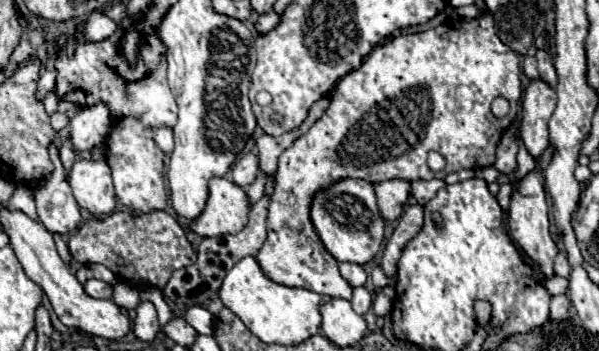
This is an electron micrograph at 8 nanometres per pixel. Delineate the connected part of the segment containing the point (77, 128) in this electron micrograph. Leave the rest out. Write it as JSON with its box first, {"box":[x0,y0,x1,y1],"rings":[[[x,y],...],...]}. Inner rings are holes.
{"box":[69,103,109,153],"rings":[[[101,103],[95,107],[85,107],[69,123],[69,139],[75,153],[83,153],[99,145],[109,133],[109,109]]]}

